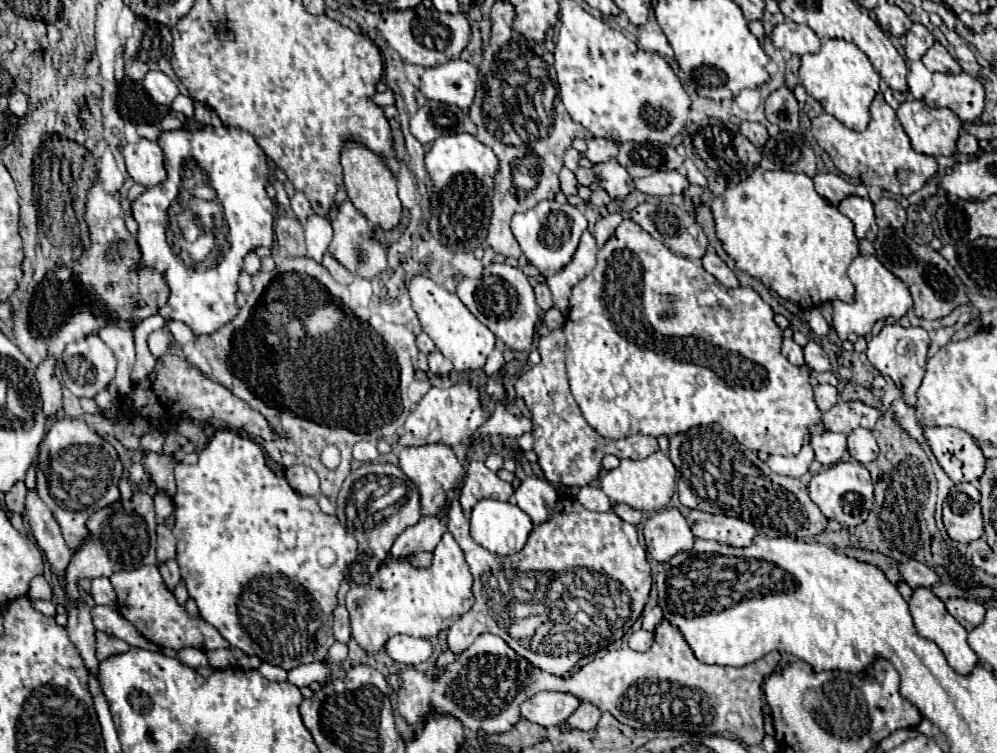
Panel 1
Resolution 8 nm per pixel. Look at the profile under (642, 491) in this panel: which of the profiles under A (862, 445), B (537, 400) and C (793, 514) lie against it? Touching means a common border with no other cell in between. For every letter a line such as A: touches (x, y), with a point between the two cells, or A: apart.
A: apart
B: touches (640, 458)
C: touches (673, 464)

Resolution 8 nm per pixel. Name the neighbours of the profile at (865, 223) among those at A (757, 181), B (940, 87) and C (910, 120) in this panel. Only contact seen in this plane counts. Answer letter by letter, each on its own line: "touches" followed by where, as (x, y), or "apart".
A: touches (850, 220)
B: apart
C: apart

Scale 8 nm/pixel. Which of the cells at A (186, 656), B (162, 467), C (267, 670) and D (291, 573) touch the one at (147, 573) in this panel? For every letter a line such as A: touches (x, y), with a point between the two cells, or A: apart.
A: touches (193, 647)
B: apart
C: apart
D: touches (218, 632)

